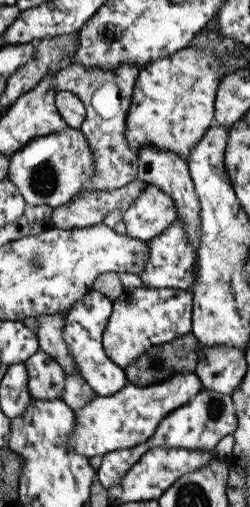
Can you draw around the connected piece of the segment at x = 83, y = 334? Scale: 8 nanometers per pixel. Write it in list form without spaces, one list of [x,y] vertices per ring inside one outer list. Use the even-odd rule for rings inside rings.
[[[93,291],[75,301],[65,319],[63,338],[73,355],[79,374],[88,382],[96,396],[111,396],[128,386],[128,377],[120,365],[109,360],[104,350],[103,334],[113,312],[113,301],[101,292]]]

